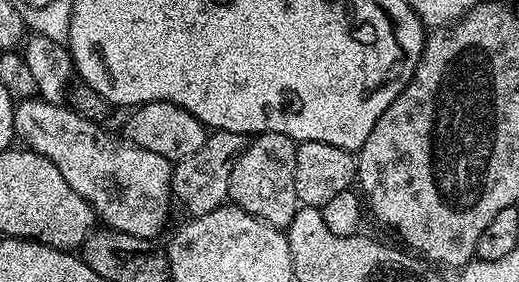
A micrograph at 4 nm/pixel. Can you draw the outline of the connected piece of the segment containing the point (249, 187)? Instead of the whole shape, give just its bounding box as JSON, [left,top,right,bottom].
[229,133,301,230]

